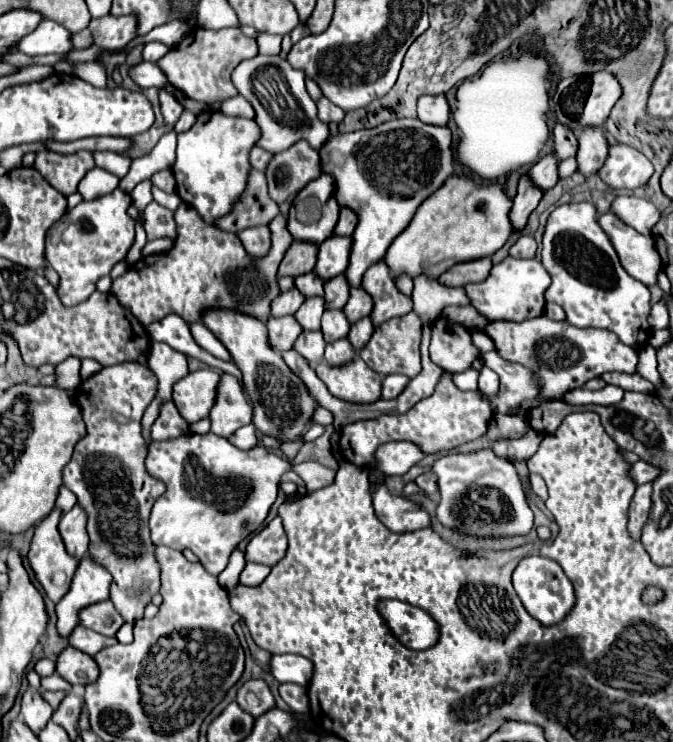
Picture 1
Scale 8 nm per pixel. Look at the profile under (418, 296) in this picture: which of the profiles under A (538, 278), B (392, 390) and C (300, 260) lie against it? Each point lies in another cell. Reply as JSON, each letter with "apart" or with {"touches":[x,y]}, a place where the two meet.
{"A":{"touches":[465,295]},"B":"apart","C":"apart"}

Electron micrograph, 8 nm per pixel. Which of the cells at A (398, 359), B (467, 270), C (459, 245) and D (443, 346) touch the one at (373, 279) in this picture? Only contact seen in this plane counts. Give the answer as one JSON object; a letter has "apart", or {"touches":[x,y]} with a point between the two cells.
{"A":{"touches":[393,317]},"B":"apart","C":{"touches":[388,267]},"D":"apart"}

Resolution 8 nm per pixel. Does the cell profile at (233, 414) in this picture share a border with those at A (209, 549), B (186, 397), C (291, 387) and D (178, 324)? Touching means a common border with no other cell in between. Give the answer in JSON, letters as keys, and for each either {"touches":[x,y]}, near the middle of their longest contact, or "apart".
{"A":{"touches":[218,435]},"B":{"touches":[217,394]},"C":{"touches":[247,400]},"D":{"touches":[230,373]}}

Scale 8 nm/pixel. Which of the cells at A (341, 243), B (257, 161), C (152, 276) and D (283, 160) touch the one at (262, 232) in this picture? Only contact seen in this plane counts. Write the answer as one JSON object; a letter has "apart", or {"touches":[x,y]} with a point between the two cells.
{"A":"apart","B":"apart","C":{"touches":[246,248]},"D":"apart"}

